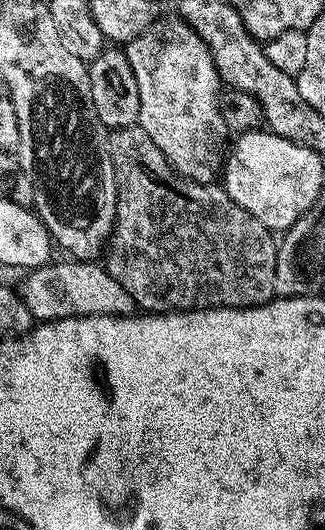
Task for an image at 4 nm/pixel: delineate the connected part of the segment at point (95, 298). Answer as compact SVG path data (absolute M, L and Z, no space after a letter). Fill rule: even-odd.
M75 259L66 262L68 263L56 261L43 267L33 268L21 280L18 292L35 322L50 322L70 316L129 315L135 312L136 304L131 294L111 274L107 273L103 264Z

